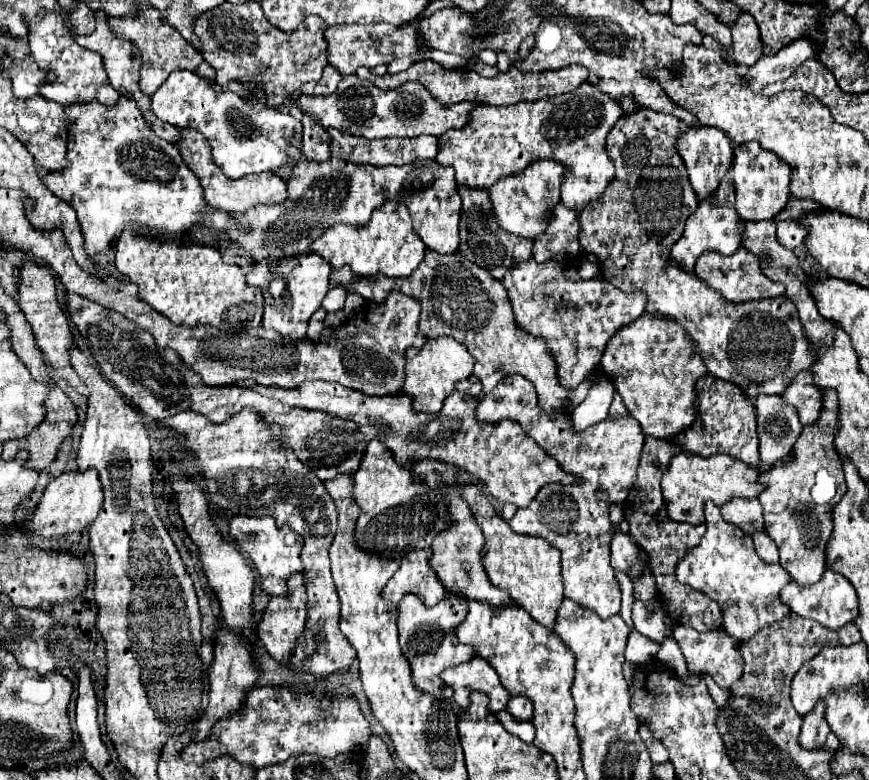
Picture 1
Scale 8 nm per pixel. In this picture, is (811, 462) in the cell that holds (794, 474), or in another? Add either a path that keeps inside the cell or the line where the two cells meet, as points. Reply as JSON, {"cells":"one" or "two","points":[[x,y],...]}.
{"cells":"one","points":[[803,471]]}

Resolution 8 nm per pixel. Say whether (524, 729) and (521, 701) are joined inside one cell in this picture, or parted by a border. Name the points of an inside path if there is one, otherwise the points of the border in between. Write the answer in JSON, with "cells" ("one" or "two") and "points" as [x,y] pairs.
{"cells":"two","points":[[507,709],[515,718],[532,721]]}

